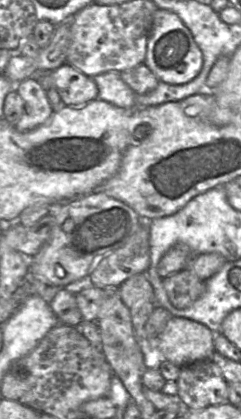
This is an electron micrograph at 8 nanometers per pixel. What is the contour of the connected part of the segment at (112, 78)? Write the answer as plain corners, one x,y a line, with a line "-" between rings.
106,72
93,77
98,88
98,98
116,107
135,109
136,94
122,80
120,73

